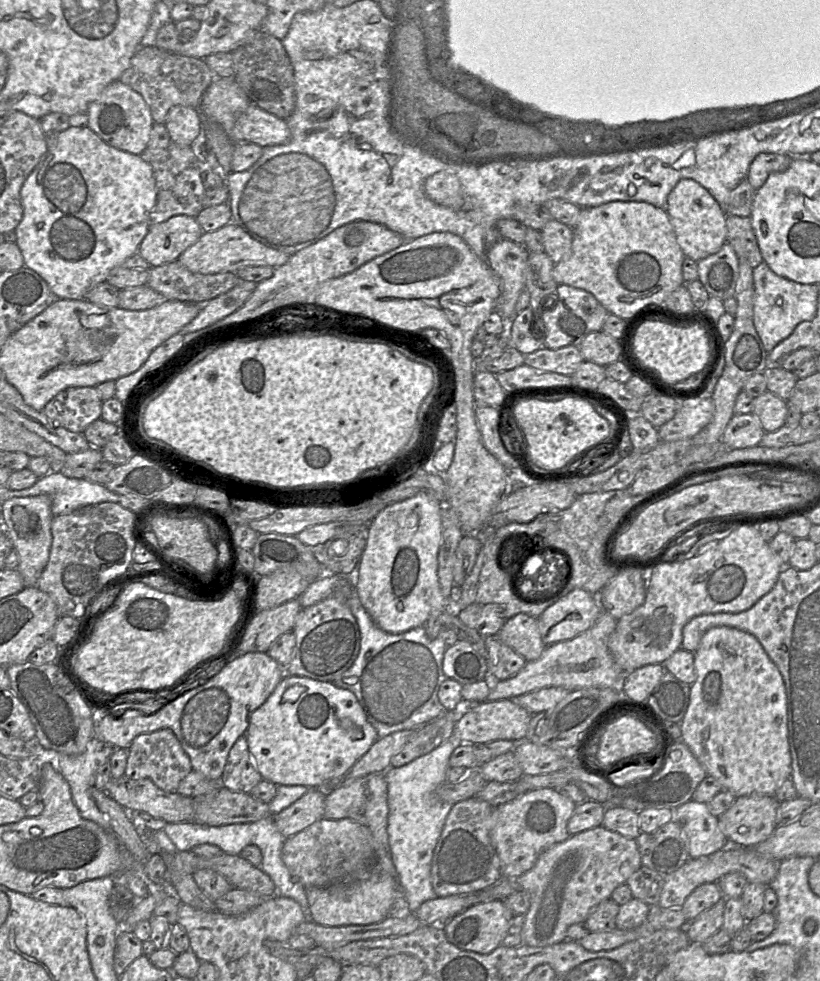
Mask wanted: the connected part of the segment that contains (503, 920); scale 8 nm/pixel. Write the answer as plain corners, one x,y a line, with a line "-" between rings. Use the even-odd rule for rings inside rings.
493,900
478,903
451,918
444,926
447,940
457,948
479,954
488,954
502,945
502,940
510,927
513,912
504,901

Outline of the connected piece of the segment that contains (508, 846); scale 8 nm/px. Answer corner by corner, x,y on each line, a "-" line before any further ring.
550,788
527,791
496,808
496,823
491,841
501,863
502,878
517,879
535,865
539,855
550,846
567,840
567,823
576,805
569,798

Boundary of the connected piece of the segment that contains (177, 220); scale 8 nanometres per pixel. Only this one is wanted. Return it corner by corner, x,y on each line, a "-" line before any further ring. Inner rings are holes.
176,215
168,220
151,224
137,253
151,267
173,262
203,234
195,217

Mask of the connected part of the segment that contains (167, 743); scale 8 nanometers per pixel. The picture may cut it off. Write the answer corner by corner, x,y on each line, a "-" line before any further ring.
161,729
137,736
129,748
125,776
129,779
150,779
166,792
176,792
180,782
192,771
188,755
170,729

